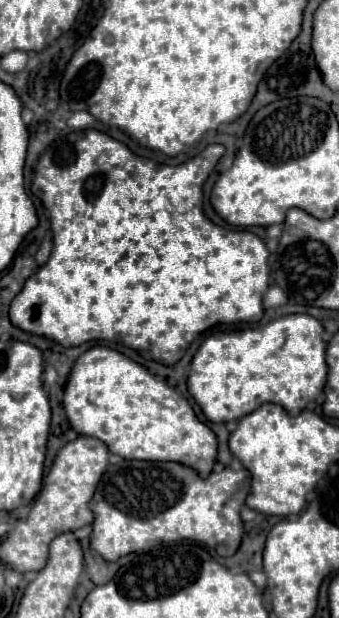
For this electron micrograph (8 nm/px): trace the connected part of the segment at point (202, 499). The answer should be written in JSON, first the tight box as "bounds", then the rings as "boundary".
{"bounds":[90,455,250,561],"boundary":[[[118,455],[110,457],[110,467],[106,469],[92,501],[90,509],[96,519],[92,523],[90,547],[100,553],[106,561],[116,561],[128,553],[156,547],[160,543],[194,539],[216,549],[218,555],[234,555],[240,547],[244,525],[240,519],[240,509],[250,493],[250,473],[246,469],[234,471],[228,466],[220,471],[210,473],[202,479],[198,471],[174,461],[126,461]]]}

